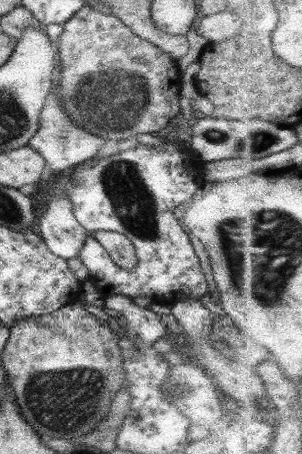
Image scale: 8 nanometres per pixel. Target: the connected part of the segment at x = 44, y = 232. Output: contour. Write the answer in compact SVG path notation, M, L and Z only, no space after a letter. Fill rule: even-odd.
M64 191L53 197L35 228L46 249L63 260L78 257L85 242L85 230L74 219Z

